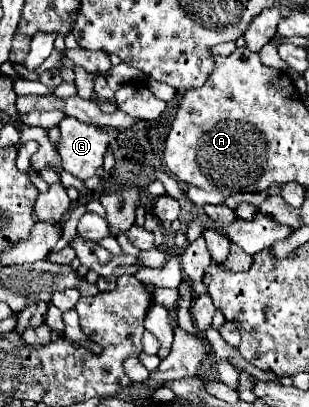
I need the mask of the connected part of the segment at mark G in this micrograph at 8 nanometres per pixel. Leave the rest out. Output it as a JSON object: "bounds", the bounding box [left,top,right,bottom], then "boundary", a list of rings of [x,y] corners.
{"bounds":[59,116,109,180],"boundary":[[[65,116],[59,128],[59,154],[63,160],[63,168],[79,180],[95,176],[101,170],[105,152],[109,148],[107,132],[97,130],[89,124],[81,124],[77,118],[71,116]]]}

